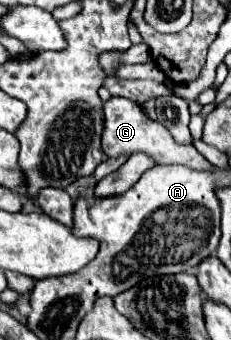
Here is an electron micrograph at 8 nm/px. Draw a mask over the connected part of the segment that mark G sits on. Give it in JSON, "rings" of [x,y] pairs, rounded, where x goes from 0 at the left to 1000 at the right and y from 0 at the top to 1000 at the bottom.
{"rings":[[[481,285],[446,306],[450,385],[442,391],[442,441],[463,462],[506,462],[506,456],[576,456],[576,450],[636,450],[654,456],[688,485],[810,485],[827,497],[913,497],[922,485],[879,468],[870,450],[835,426],[775,426],[740,409],[740,391],[697,368],[645,350],[610,315],[558,291],[532,285]]]}

